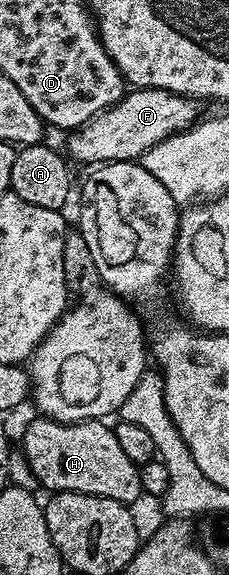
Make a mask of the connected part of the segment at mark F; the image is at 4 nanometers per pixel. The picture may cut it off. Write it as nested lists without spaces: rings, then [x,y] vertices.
[[[134,88],[122,95],[114,106],[109,106],[104,112],[92,116],[77,130],[69,131],[66,146],[70,149],[69,157],[78,162],[94,162],[90,164],[105,164],[108,162],[133,162],[141,159],[160,140],[178,134],[181,130],[199,121],[199,99],[187,98],[184,94],[173,94],[167,90],[147,90]]]

